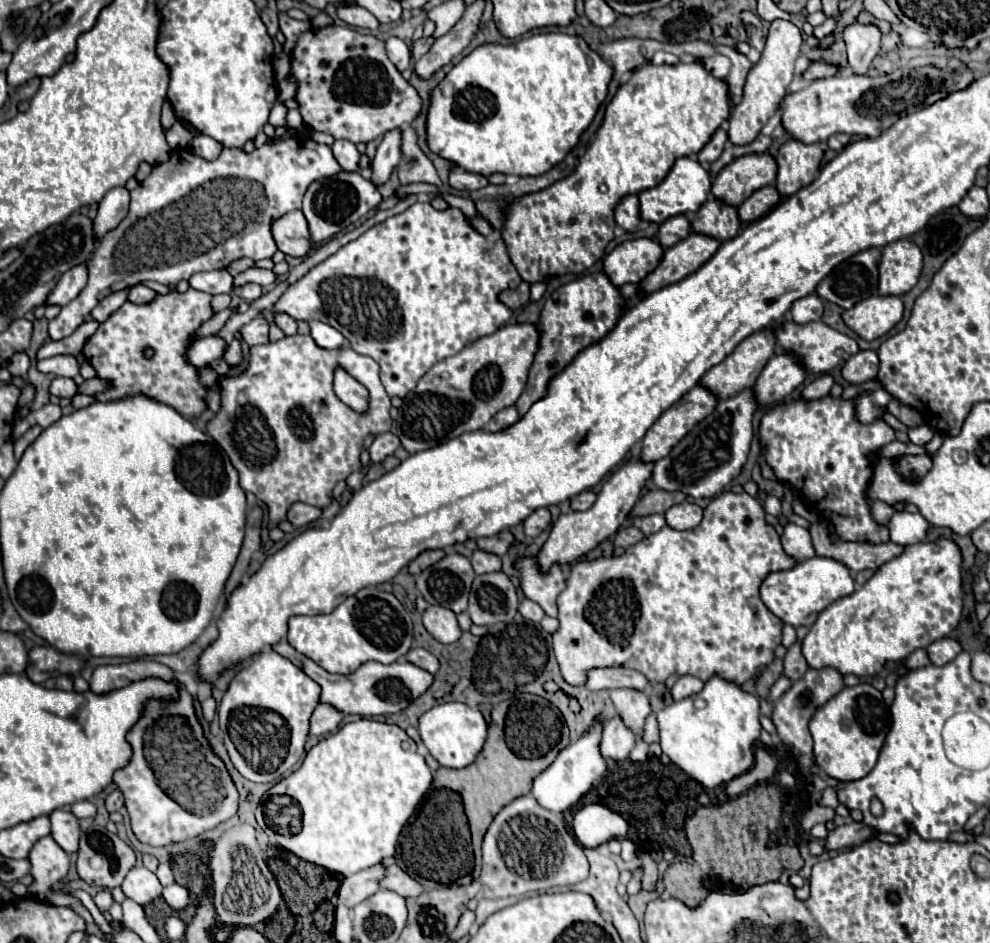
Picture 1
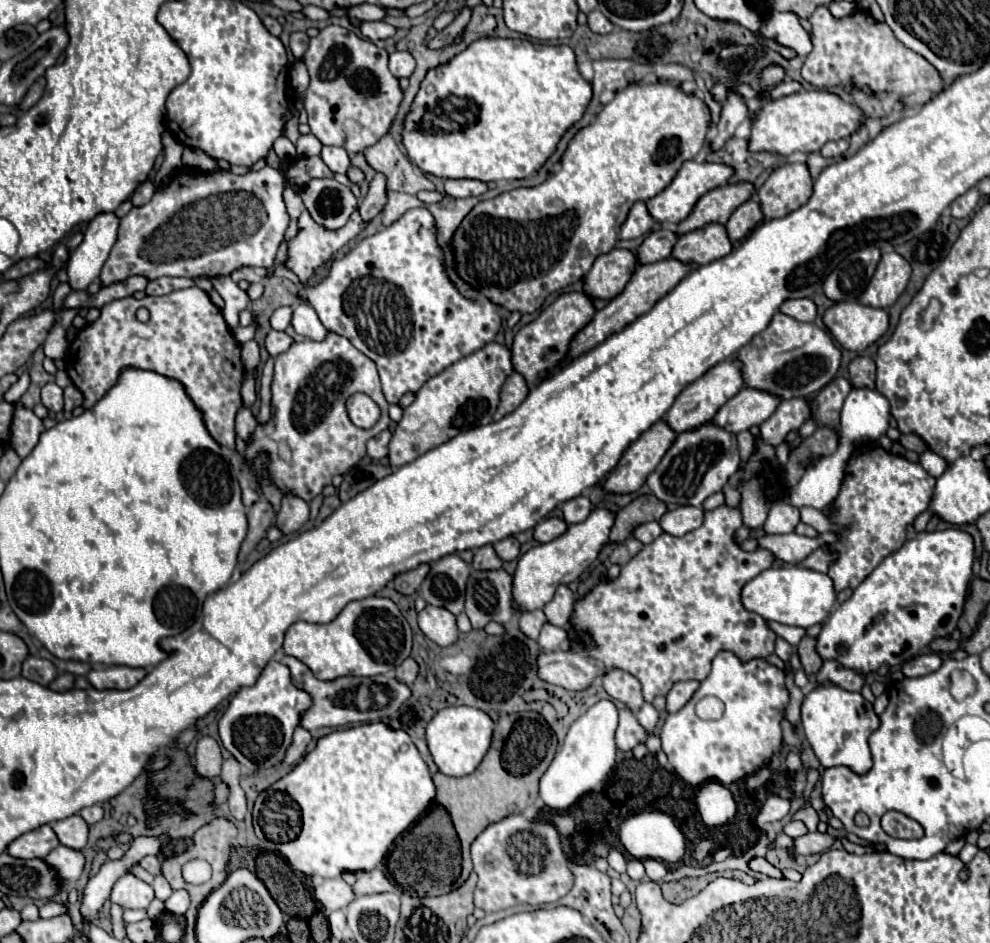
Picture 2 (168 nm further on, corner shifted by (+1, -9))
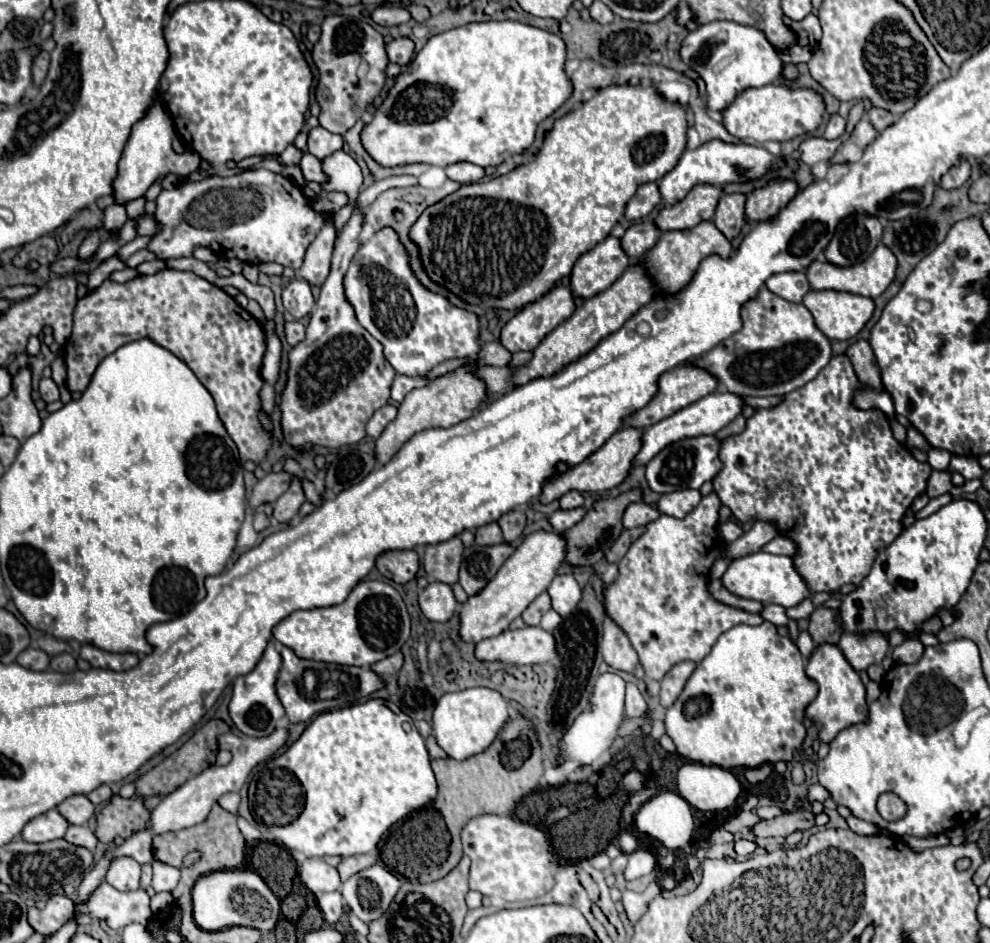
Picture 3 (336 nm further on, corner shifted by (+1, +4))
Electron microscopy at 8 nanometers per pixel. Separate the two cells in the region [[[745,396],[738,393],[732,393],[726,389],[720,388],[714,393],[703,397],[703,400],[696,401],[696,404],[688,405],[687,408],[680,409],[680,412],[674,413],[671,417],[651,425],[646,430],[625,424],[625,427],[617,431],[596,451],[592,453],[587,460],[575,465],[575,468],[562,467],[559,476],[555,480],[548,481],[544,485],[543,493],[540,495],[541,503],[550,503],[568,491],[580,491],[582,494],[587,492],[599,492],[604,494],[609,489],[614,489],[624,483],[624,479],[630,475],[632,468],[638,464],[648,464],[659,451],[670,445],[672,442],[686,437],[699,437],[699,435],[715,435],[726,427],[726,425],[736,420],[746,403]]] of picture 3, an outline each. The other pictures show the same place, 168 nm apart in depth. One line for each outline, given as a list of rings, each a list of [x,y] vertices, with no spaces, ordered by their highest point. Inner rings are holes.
[[[720,388],[703,397],[703,400],[696,401],[696,404],[688,405],[687,408],[680,409],[680,412],[674,413],[671,417],[651,425],[648,429],[643,430],[643,449],[640,449],[640,453],[636,455],[634,465],[648,464],[648,461],[653,459],[664,447],[680,439],[699,437],[699,435],[715,435],[742,413],[746,405],[744,399],[745,396]]]
[[[625,424],[625,427],[617,431],[587,460],[575,465],[575,468],[562,467],[559,476],[555,480],[548,481],[544,485],[543,493],[540,495],[541,503],[550,503],[568,491],[580,491],[582,494],[587,492],[599,492],[604,494],[609,489],[614,489],[624,483],[624,479],[630,475],[634,465],[636,455],[643,449],[643,430],[633,425]]]

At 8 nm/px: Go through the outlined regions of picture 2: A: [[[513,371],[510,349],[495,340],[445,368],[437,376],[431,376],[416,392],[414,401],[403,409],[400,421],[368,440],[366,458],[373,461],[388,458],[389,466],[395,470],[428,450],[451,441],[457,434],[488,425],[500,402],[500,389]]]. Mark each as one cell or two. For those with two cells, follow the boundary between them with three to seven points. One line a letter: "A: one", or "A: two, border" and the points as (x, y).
A: two, border (392, 428), (392, 434), (387, 445), (387, 457)

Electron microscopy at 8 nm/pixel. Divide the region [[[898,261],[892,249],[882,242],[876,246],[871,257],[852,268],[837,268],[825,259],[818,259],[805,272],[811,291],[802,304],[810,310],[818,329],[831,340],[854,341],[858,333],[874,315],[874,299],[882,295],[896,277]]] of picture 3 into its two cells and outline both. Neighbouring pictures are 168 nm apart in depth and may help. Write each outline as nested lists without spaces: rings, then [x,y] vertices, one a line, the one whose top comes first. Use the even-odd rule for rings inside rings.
[[[881,242],[876,246],[867,261],[862,261],[859,265],[852,265],[852,268],[837,268],[836,265],[828,264],[825,259],[820,258],[811,264],[811,268],[805,274],[810,282],[811,290],[847,291],[847,293],[863,295],[874,300],[882,295],[892,284],[896,277],[897,269],[898,261],[896,255],[892,252],[892,249]]]
[[[811,290],[804,297],[802,304],[810,310],[818,329],[831,340],[854,341],[858,333],[862,331],[865,325],[874,315],[875,302],[870,297],[847,293],[847,291],[834,290]]]

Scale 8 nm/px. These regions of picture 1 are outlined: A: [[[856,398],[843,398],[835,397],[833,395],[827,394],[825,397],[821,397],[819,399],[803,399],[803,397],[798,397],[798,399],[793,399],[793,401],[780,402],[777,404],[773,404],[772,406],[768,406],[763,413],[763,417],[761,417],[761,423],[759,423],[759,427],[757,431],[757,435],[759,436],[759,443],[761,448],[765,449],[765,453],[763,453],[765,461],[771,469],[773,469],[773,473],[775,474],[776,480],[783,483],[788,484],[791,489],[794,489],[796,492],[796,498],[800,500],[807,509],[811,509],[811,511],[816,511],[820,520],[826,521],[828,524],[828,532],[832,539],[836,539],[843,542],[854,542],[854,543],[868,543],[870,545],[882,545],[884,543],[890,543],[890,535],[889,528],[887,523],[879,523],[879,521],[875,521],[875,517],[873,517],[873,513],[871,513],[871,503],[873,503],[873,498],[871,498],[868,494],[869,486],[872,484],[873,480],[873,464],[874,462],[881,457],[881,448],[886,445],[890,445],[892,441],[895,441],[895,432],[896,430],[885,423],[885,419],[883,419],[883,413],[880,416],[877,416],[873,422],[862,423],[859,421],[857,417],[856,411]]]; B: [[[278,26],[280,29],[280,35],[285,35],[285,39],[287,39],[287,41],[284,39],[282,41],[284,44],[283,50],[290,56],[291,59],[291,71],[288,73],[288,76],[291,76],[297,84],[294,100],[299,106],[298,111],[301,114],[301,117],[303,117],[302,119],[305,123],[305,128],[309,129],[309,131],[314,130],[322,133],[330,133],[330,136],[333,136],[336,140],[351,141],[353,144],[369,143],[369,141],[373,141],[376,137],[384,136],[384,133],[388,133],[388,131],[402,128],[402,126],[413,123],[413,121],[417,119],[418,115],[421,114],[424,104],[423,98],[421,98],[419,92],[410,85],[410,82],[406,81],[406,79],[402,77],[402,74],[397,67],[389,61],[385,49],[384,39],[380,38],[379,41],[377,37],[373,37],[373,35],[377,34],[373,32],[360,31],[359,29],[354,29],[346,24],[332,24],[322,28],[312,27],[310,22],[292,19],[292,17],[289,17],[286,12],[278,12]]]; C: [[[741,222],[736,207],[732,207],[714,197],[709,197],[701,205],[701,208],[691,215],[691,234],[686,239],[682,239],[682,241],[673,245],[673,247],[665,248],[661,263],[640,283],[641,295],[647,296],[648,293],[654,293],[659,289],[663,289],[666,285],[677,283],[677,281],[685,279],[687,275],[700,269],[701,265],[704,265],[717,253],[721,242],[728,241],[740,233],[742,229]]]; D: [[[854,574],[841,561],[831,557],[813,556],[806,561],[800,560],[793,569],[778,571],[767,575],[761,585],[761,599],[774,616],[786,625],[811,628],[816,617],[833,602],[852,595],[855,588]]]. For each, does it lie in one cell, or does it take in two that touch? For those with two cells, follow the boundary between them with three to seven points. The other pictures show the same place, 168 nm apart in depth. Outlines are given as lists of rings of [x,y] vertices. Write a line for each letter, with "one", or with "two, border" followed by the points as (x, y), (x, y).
A: one
B: two, border (311, 26), (296, 39), (290, 55)
C: two, border (692, 231), (695, 230), (709, 234), (721, 241)
D: one

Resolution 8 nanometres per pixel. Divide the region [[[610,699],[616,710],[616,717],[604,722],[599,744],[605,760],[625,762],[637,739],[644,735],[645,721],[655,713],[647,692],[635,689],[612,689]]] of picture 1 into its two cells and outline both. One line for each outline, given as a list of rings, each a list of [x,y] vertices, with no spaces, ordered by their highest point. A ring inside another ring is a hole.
[[[612,689],[610,699],[616,716],[633,732],[635,738],[642,739],[645,721],[649,715],[655,713],[655,709],[651,709],[654,705],[650,702],[649,693],[635,689]]]
[[[616,716],[604,722],[599,744],[600,753],[605,760],[625,762],[633,749],[637,738],[629,731],[621,719]]]

